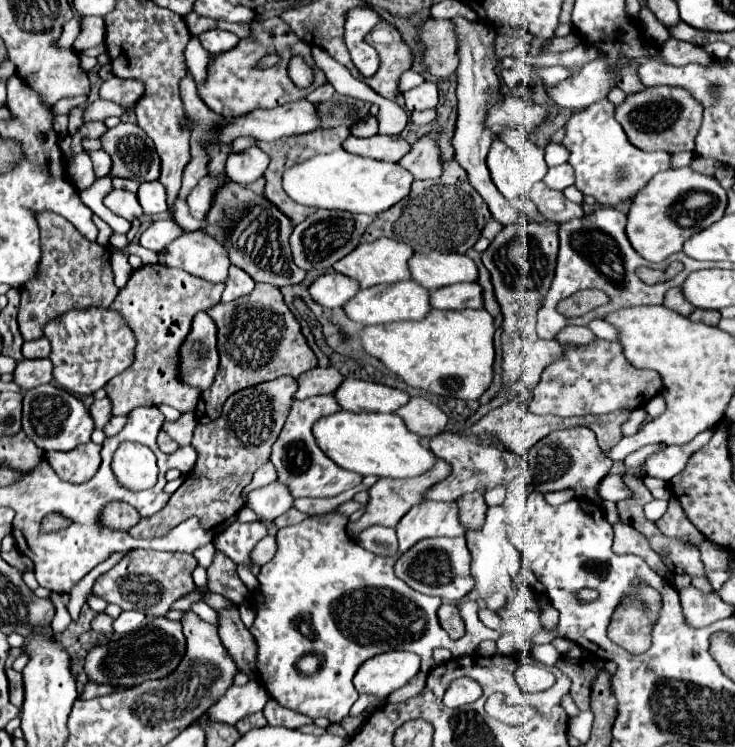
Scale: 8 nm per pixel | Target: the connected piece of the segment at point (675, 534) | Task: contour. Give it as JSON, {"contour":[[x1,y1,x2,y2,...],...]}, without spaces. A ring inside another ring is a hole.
{"contour":[[671,498,669,500,669,508,667,512,657,520,657,528,669,536,669,538,677,538,687,546,695,546,699,548,703,542,703,534,699,534,693,524,687,520,687,516,683,514,683,508,679,504,679,500]]}

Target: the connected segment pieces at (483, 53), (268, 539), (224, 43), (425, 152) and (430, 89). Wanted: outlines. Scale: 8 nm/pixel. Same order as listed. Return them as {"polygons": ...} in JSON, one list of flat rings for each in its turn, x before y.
{"polygons":[[[453,18,453,24,457,26,459,42,461,42,461,64,457,68,457,98,459,98,459,116,455,124,455,134,453,134,453,148,455,148,455,158,459,158,459,164,467,170,471,186,481,194,481,198,487,202,493,218,503,224,503,226,513,226,519,224,521,214,505,200,505,196,497,190,489,176,489,168,485,164,489,146,491,146,491,132,485,128,485,110,491,102,491,94,487,92,489,88,499,86,499,76,495,74,497,66,497,56,495,56,495,30,481,24,481,22,469,22,465,18]],[[265,536,265,538,255,546,255,550,251,552,251,562,253,562,255,566,263,566,263,564,267,564,267,562,275,556,275,552,277,552,275,536]],[[207,30,207,32,199,34,199,42,211,54,219,54,219,52,231,50,239,42,239,38,231,32,225,32,225,30]],[[435,134,431,138,417,140,411,150,399,160,401,168,407,168,407,172,413,178,437,178,441,176,441,164,439,164,439,150,435,146]],[[423,82,421,86,405,92,405,106,413,110,429,110,437,106,437,86,433,82]]]}

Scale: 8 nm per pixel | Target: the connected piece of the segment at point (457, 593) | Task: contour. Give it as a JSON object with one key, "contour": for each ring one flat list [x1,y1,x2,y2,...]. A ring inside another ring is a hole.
{"contour":[[425,538,399,556,399,560,395,562,395,574,421,594,439,596,447,602,457,602,473,590,469,562,471,556,465,538]]}

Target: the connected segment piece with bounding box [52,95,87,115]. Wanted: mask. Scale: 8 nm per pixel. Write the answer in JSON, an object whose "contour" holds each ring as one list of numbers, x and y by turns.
{"contour":[[78,96,75,98,61,99,54,105,52,105,53,113,55,115,65,115,72,108,83,106,87,101,87,96]]}

